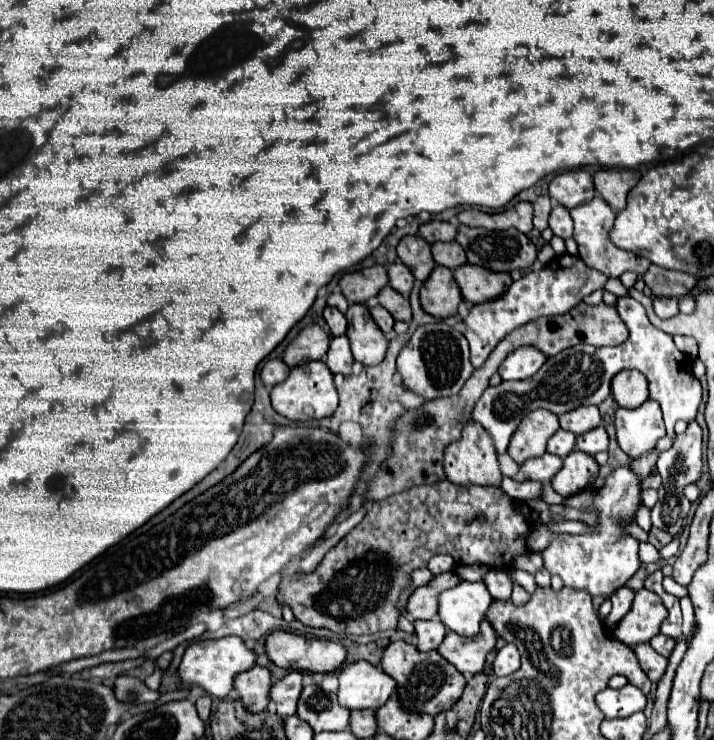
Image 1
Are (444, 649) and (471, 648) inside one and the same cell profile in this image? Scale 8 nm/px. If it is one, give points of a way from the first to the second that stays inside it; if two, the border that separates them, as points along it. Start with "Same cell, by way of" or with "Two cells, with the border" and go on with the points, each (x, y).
Same cell, by way of (459, 659)

